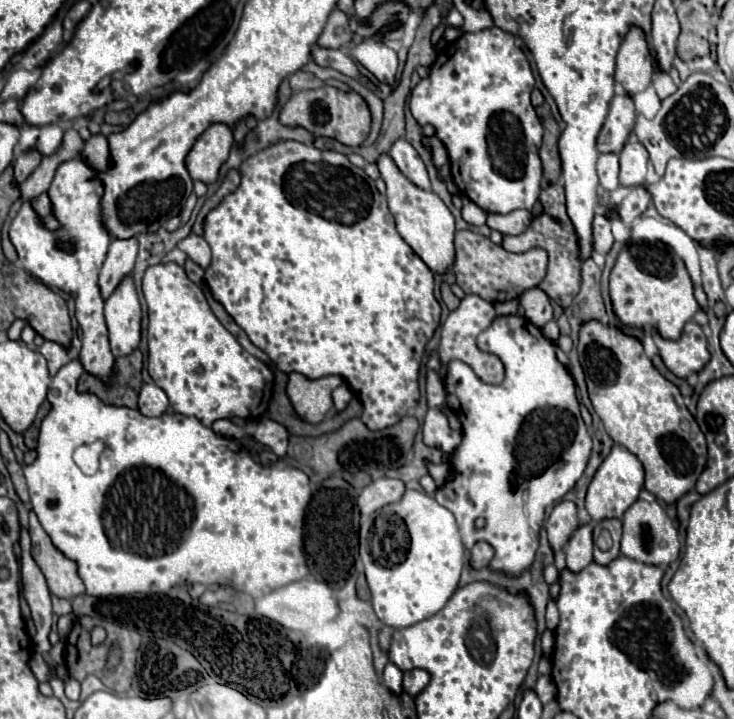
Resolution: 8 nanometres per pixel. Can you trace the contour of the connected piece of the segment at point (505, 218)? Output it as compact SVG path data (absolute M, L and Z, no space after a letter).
M514 210L508 214L488 214L488 226L502 234L522 234L530 226L532 214L528 210Z

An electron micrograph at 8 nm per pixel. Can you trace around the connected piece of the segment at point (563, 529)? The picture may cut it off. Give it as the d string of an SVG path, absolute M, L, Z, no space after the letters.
M558 502L552 510L552 514L546 520L546 530L548 530L548 540L552 550L556 552L556 568L564 570L566 560L564 560L564 544L568 544L568 536L576 530L578 516L576 516L576 504L574 502Z

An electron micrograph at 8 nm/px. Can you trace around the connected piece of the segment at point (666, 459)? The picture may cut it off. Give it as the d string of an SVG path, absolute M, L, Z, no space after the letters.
M590 320L588 324L582 326L580 330L580 340L578 340L578 358L586 374L586 384L588 384L588 394L592 400L592 406L596 414L600 416L606 432L612 436L612 440L624 448L628 448L644 466L646 480L644 488L654 494L664 506L674 504L680 500L686 492L690 492L706 468L706 438L700 432L694 416L684 404L684 398L680 390L668 382L650 362L650 358L644 354L644 348L640 340L622 334L618 328L604 326L596 320Z

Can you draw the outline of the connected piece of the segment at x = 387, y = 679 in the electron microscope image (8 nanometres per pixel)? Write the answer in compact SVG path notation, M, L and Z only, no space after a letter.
M388 662L388 664L386 664L386 668L384 668L382 678L384 678L384 684L386 684L392 692L396 692L396 694L400 694L400 692L402 692L402 672L398 670L398 666L396 666L396 664Z

